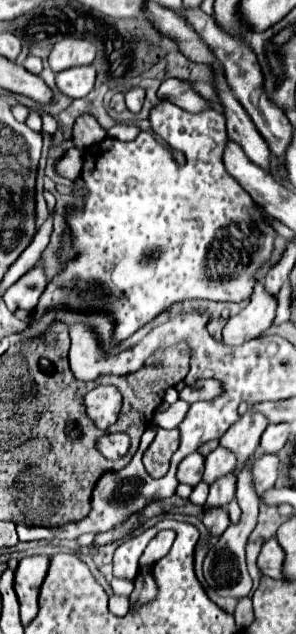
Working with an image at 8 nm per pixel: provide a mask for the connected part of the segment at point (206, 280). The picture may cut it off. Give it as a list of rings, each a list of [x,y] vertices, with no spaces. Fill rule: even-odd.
[[[160,101],[152,107],[148,119],[152,135],[164,141],[172,151],[182,151],[186,165],[178,169],[170,163],[168,169],[150,169],[150,157],[146,159],[146,133],[140,133],[130,143],[108,137],[84,151],[80,179],[88,193],[82,209],[66,209],[74,257],[46,285],[46,291],[32,311],[30,323],[40,321],[46,311],[64,305],[84,313],[104,311],[114,315],[114,339],[124,341],[174,303],[186,299],[242,303],[250,299],[256,273],[270,261],[278,233],[272,227],[272,217],[264,217],[262,209],[250,199],[250,193],[246,193],[222,163],[226,143],[230,141],[224,115],[212,109],[188,113],[170,101]]]

